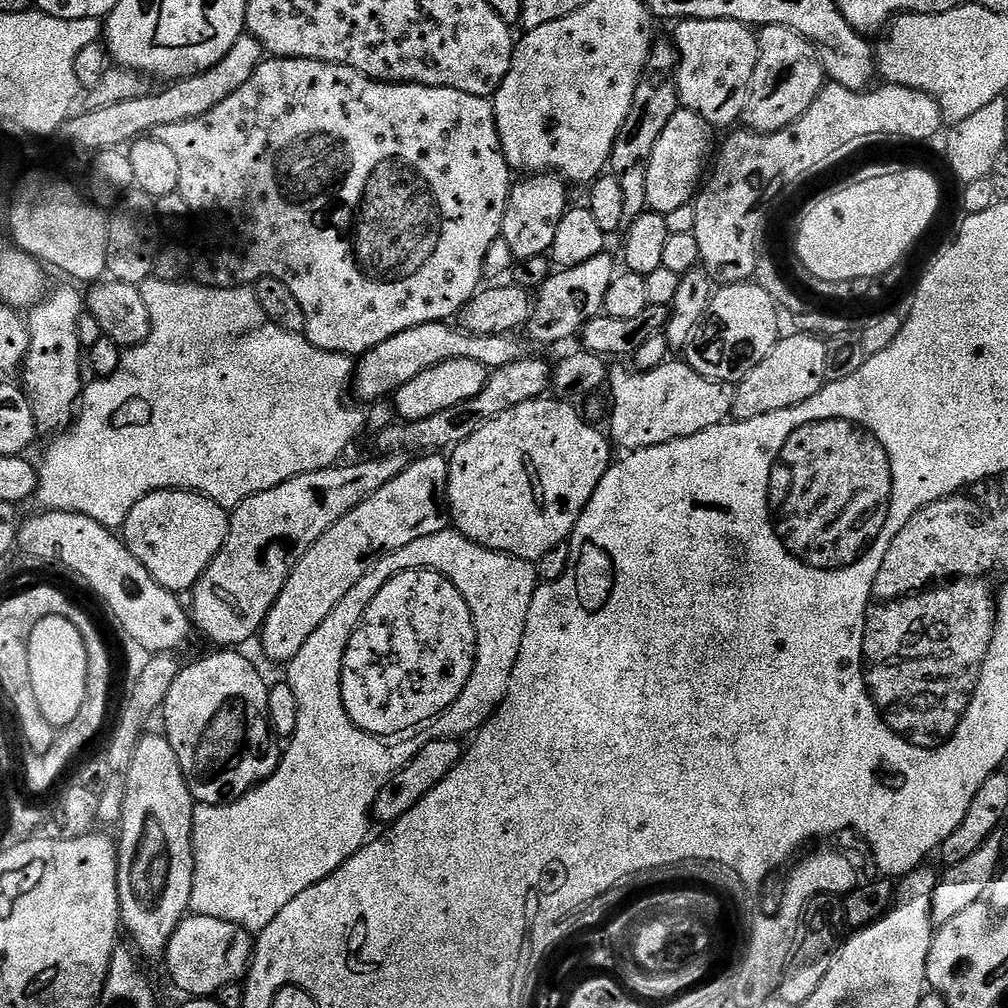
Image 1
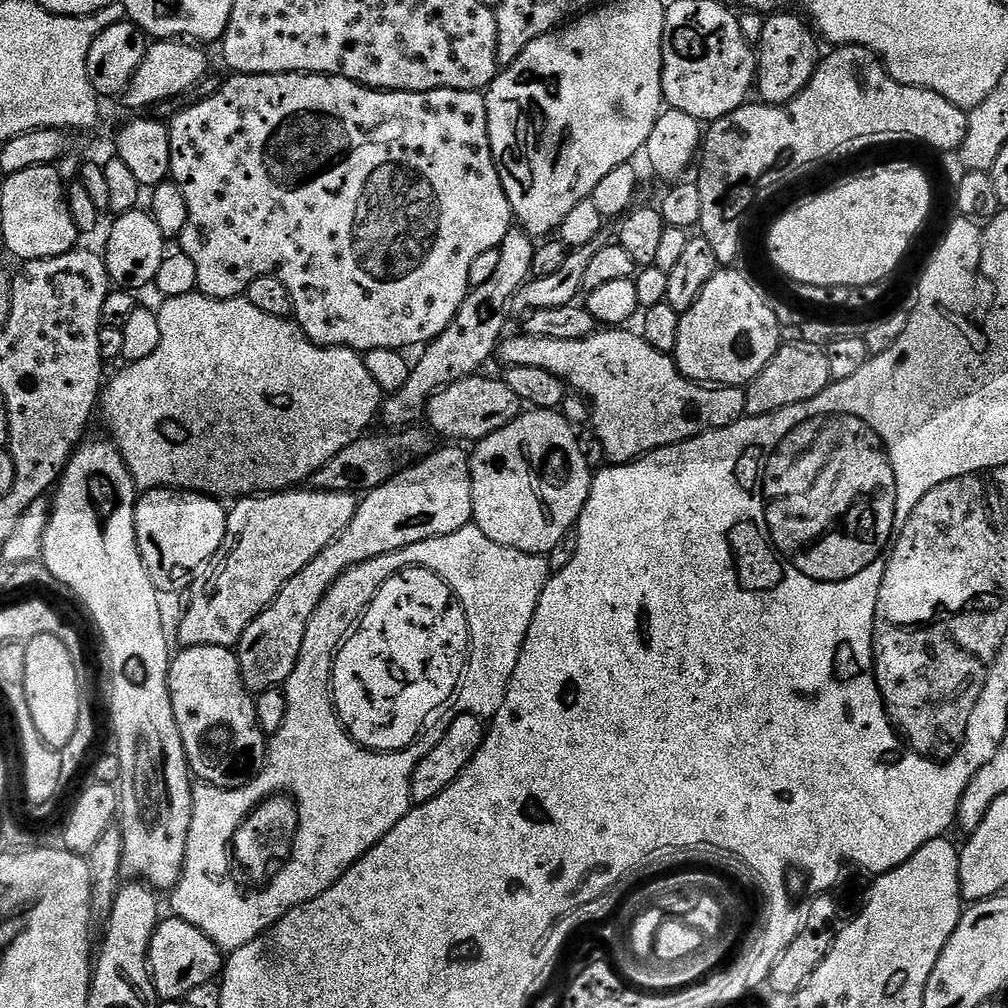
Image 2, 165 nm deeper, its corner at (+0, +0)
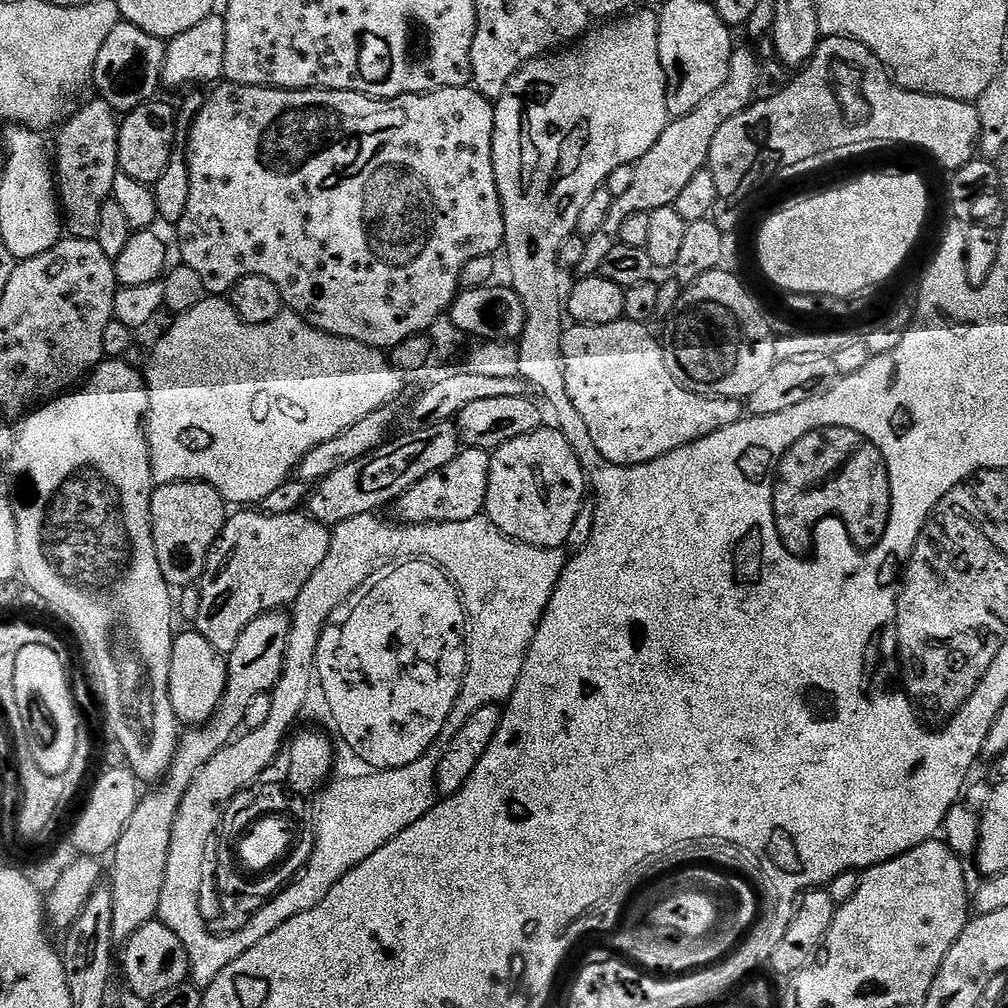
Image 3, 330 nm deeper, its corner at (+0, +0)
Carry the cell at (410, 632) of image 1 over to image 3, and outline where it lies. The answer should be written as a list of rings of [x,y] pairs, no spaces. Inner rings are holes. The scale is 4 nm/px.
[[[417,558],[397,563],[393,568],[396,569],[384,580],[384,584],[388,588],[369,587],[367,589],[368,596],[361,595],[359,597],[359,600],[361,599],[360,605],[345,618],[341,628],[336,625],[336,622],[332,622],[324,629],[318,642],[314,672],[324,672],[324,688],[328,688],[328,700],[332,700],[332,708],[336,711],[336,717],[331,723],[334,728],[337,728],[349,751],[360,752],[365,760],[372,760],[374,764],[409,765],[410,762],[418,762],[418,758],[422,758],[422,754],[426,754],[426,750],[440,736],[442,726],[446,726],[446,718],[450,718],[450,710],[464,686],[464,671],[468,669],[466,637],[470,631],[470,625],[464,611],[464,601],[460,593],[457,592],[456,585],[444,573],[443,567],[423,558]]]

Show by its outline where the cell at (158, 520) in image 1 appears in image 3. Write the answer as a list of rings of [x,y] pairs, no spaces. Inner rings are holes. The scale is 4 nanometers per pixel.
[[[199,480],[161,484],[153,491],[154,550],[158,550],[158,566],[162,566],[162,574],[173,589],[188,588],[203,577],[208,567],[208,558],[224,531],[229,515],[226,502],[218,490],[209,484],[201,484]]]

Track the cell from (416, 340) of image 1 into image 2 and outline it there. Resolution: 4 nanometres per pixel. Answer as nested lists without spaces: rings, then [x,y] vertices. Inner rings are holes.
[[[597,330],[586,338],[534,338],[509,335],[498,349],[498,360],[508,368],[533,367],[546,370],[564,381],[569,389],[577,388],[592,403],[590,420],[596,427],[596,436],[613,465],[631,464],[649,452],[701,436],[703,432],[718,430],[745,419],[746,391],[740,386],[709,386],[687,380],[680,373],[675,359],[669,353],[654,350],[643,335],[628,330]]]

